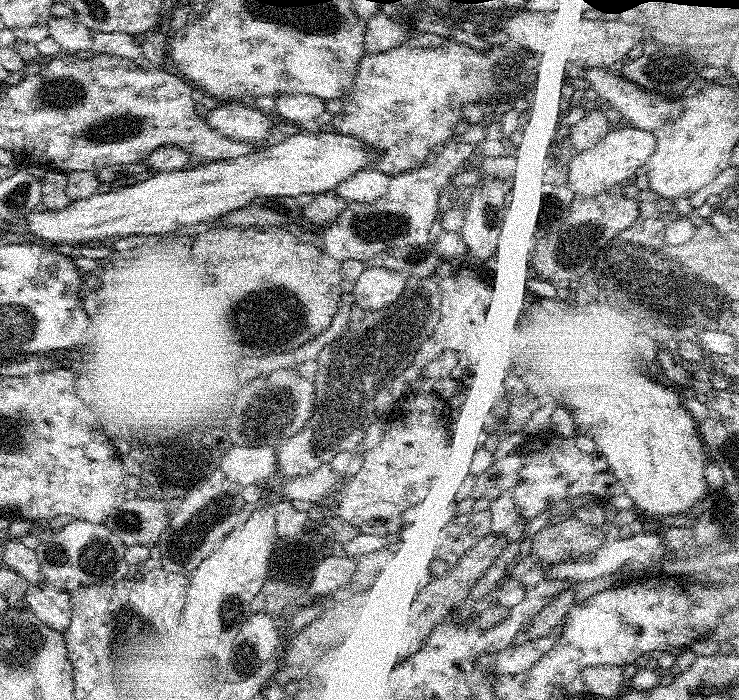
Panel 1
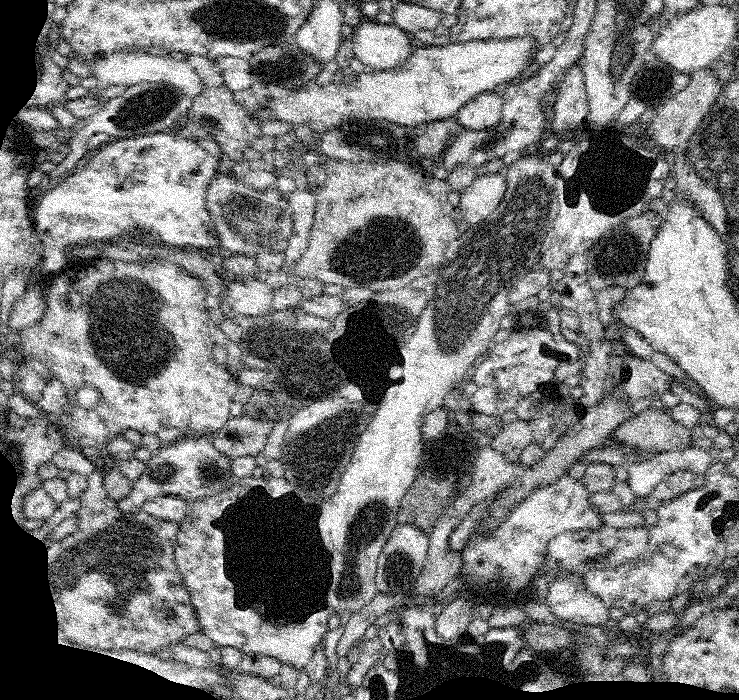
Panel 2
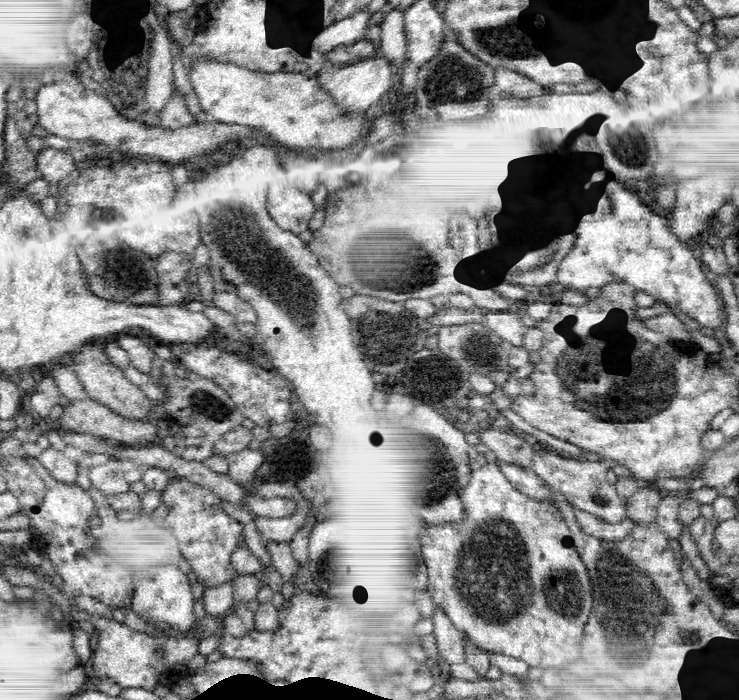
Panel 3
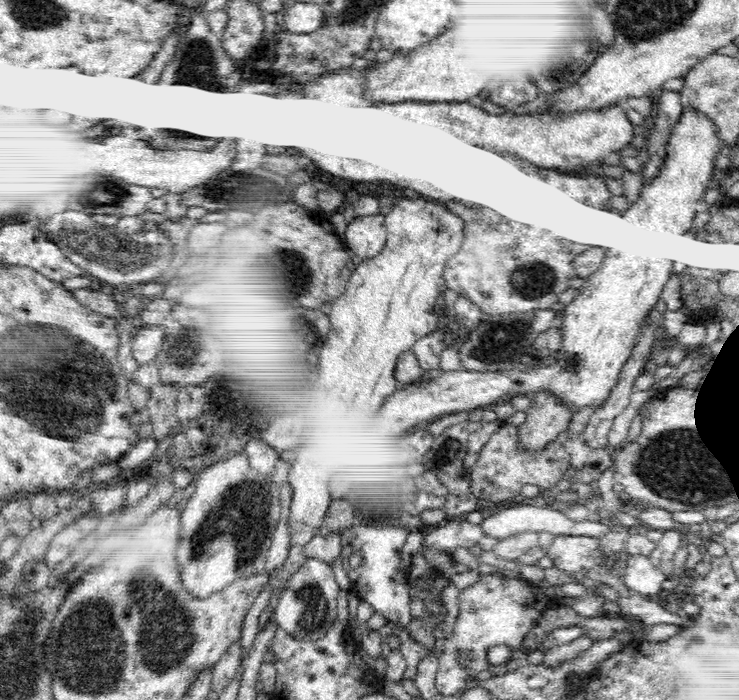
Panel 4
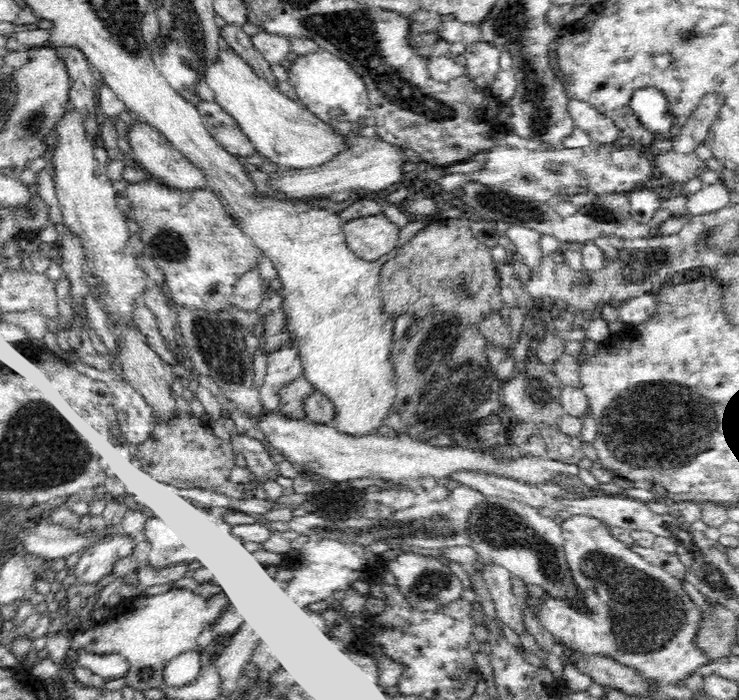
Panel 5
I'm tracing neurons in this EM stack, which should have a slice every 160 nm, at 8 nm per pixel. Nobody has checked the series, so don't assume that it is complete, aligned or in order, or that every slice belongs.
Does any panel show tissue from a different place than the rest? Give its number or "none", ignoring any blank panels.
none

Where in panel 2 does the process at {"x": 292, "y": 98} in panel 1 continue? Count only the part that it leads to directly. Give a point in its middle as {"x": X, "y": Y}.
{"x": 411, "y": 19}

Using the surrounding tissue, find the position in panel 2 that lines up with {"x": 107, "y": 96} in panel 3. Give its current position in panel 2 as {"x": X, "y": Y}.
{"x": 648, "y": 38}

